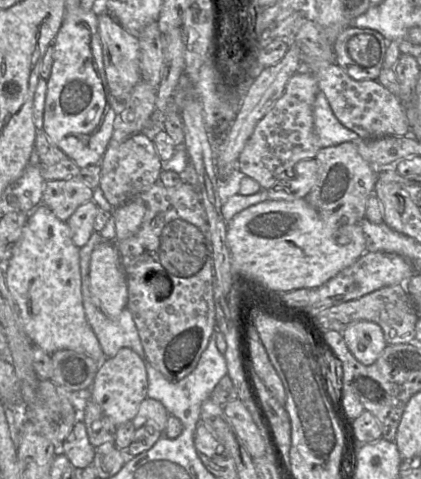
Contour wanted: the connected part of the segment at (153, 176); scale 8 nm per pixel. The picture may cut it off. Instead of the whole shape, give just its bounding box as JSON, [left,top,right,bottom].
[98,133,162,207]

